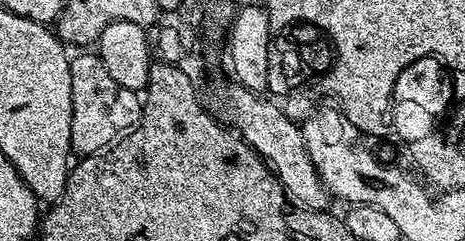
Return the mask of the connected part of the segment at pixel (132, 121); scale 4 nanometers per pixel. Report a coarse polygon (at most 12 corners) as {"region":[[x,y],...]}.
{"region":[[98,52],[71,57],[71,147],[94,155],[135,128],[136,90]]}

